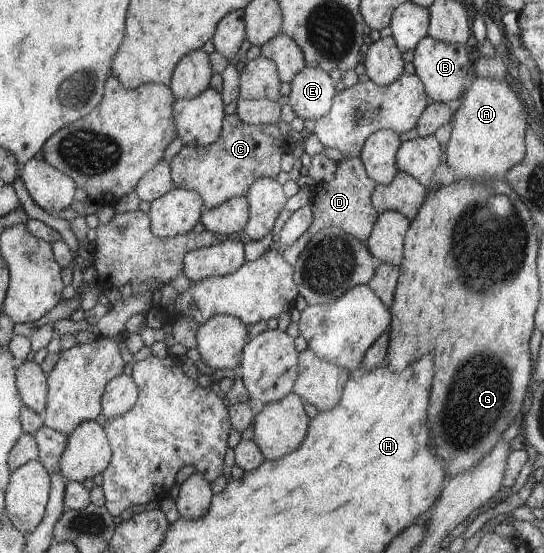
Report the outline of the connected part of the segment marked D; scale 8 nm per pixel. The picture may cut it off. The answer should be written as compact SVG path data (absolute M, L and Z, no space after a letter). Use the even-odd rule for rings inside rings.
M344 158L338 163L334 179L319 184L314 189L311 198L312 223L308 231L315 234L325 227L335 227L365 243L371 236L379 215L372 202L376 185L376 182L369 178L359 158Z

